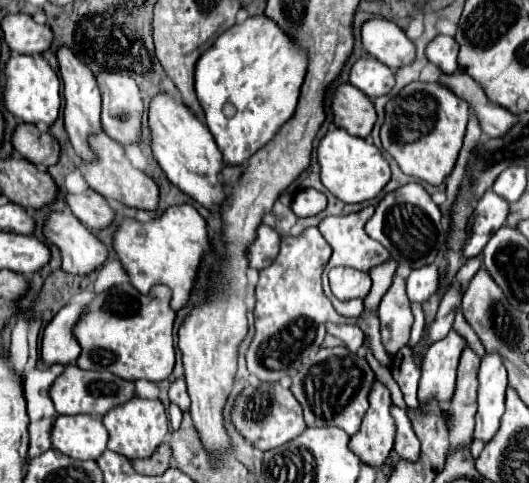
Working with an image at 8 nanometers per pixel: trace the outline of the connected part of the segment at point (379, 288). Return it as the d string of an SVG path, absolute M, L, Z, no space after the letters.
M386 260L384 264L378 264L378 266L374 266L374 268L368 272L370 278L372 278L372 290L370 290L370 294L364 298L366 310L372 310L372 312L378 310L378 304L380 304L382 296L386 294L386 290L388 290L390 284L392 284L394 272L396 272L396 262L394 262L394 260Z

